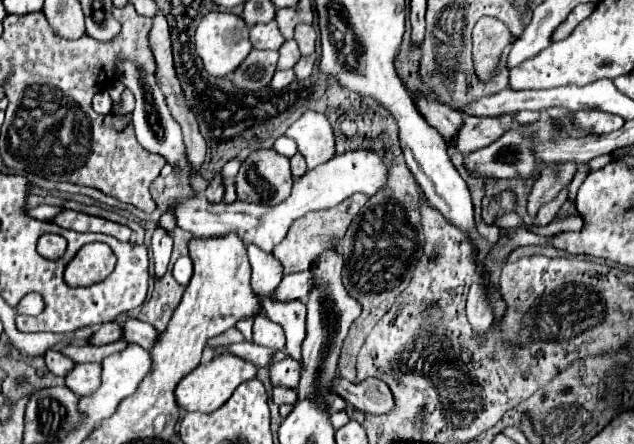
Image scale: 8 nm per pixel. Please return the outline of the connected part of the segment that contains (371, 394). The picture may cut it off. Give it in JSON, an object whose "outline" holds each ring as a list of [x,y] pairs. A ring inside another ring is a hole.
{"outline":[[[366,378],[364,382],[338,382],[334,386],[334,392],[340,394],[348,404],[352,404],[360,412],[368,414],[386,414],[392,410],[394,398],[392,390],[388,390],[386,382],[380,382],[378,378]]]}

